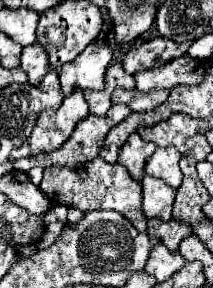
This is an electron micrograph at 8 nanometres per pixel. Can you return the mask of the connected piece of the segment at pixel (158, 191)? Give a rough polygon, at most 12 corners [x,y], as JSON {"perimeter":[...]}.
{"perimeter":[[145,175],[147,219],[169,221],[177,191],[159,177]]}

